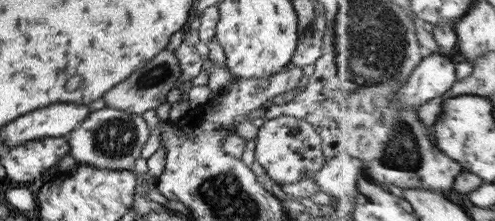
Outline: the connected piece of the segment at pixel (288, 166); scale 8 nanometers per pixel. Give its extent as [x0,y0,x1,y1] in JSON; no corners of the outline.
[255,116,327,186]

